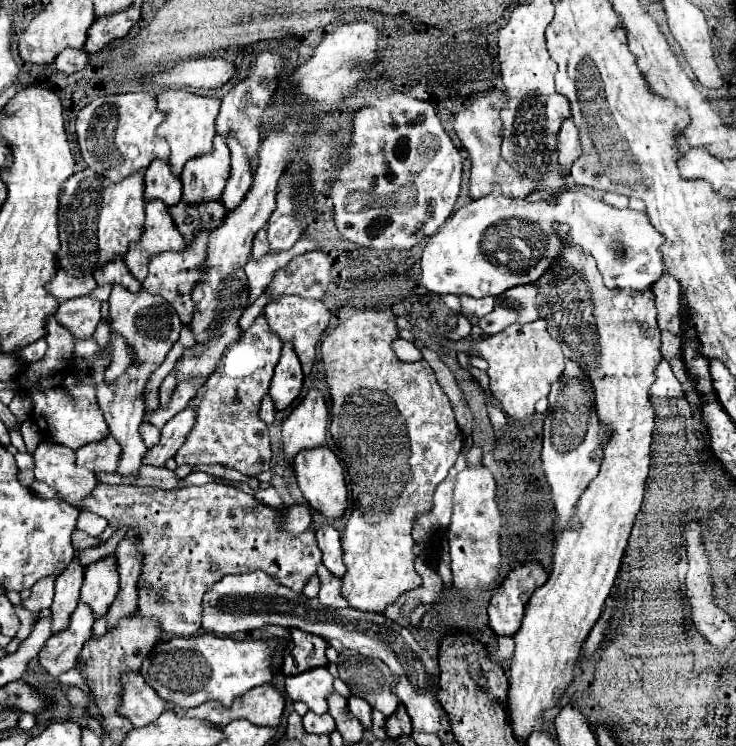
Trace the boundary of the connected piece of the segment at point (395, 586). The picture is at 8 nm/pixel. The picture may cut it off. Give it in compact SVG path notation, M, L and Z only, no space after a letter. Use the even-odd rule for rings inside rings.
M355 310L333 332L329 330L321 344L325 378L331 394L329 432L345 462L353 498L353 512L341 536L341 546L345 550L343 562L347 566L341 592L351 608L375 614L383 614L383 610L401 594L421 586L421 576L413 568L415 554L411 530L417 518L431 512L433 492L437 484L447 478L447 472L463 446L463 434L455 422L451 402L437 384L431 366L425 360L401 362L395 356L393 342L399 338L395 320L397 316L391 310ZM357 422L363 422L363 442L357 442Z

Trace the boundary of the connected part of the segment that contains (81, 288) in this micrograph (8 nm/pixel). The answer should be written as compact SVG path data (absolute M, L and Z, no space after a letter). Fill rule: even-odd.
M63 270L57 272L57 276L47 284L47 292L53 294L59 302L71 300L71 298L79 298L79 296L87 296L95 290L95 278L93 276L69 276L63 274Z

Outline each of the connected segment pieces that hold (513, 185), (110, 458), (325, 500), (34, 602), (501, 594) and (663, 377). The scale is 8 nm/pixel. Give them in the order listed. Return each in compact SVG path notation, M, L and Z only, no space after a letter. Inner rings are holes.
M497 92L481 94L481 96L475 96L475 98L469 98L465 108L455 114L455 124L453 124L455 134L459 136L463 148L471 156L471 186L469 186L469 192L471 192L473 200L491 194L495 184L501 184L501 192L507 198L525 198L535 188L535 182L517 176L515 170L499 154L499 148L501 148L501 118L499 118L499 112L503 108L503 102L505 102L505 94L497 94Z
M103 438L99 442L91 442L77 452L79 466L89 468L91 472L115 472L121 458L121 446L115 442L115 438Z
M319 446L315 450L303 450L295 456L295 478L307 500L307 504L325 518L341 518L347 510L347 486L343 468L329 446Z
M43 578L31 588L31 596L23 600L23 606L35 616L35 622L39 620L39 612L43 608L49 608L53 602L53 582L55 578Z
M535 560L523 562L507 572L489 602L489 622L495 634L513 636L519 630L529 596L547 582L547 576L545 568Z
M661 360L659 368L657 368L657 380L651 386L651 394L661 396L661 398L683 398L685 396L683 386L675 378L667 360Z

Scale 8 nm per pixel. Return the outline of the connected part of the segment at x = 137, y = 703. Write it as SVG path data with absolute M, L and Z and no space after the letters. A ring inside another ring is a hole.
M127 672L123 676L123 696L121 696L121 714L129 718L135 728L155 722L167 710L165 702L147 686L141 674Z

